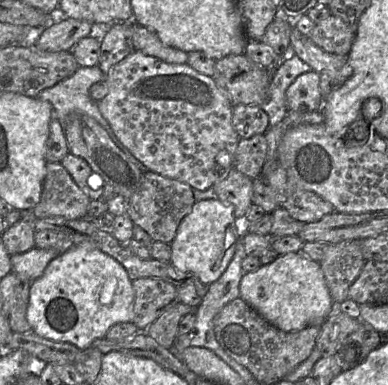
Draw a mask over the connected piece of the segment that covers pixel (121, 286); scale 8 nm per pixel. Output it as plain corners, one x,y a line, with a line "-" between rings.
73,246
51,260
43,274
31,283
26,316
31,330
37,335
85,350
95,340
104,338
112,326
122,322
133,323
134,298
132,280
120,263
96,248

